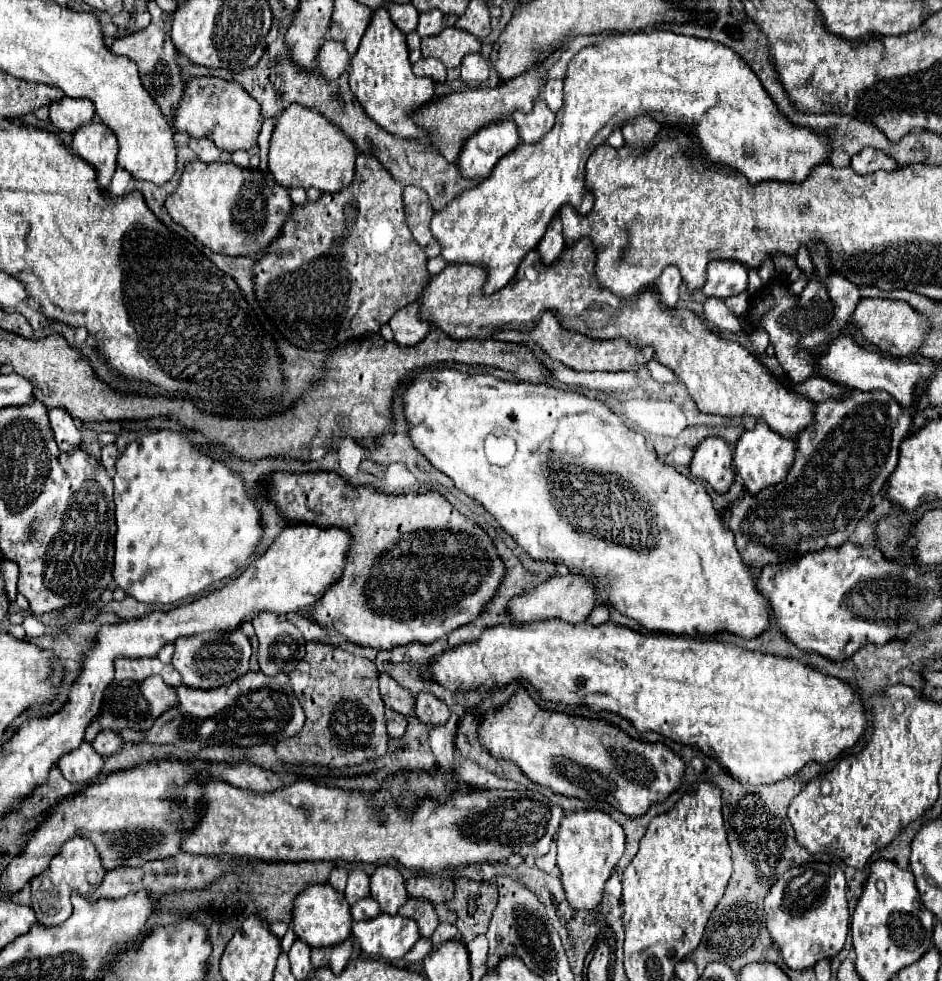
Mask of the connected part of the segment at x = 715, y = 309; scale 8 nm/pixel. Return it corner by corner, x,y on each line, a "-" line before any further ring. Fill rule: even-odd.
710,297
710,299
706,299
706,303
704,303
704,319
710,323
710,325
714,325
716,329
720,329
720,331
728,331
728,333
734,333
741,331
741,326
738,322
738,316
720,299
716,299
716,297

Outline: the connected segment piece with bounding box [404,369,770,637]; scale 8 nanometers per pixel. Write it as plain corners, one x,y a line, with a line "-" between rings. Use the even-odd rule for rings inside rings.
440,369
440,371
424,371
422,375
416,375
410,383
408,383
408,387
406,387
406,391
404,391
404,405
406,405
406,419
408,419
408,423
410,423
410,437
412,437
412,443
414,443
414,447
420,451
420,453
424,453
424,457
438,469
438,471
442,471
442,473
446,473
452,481
454,481
454,485
462,491
462,493
466,493
468,497
472,497
474,501
478,501
498,523
500,523
500,527
534,559
534,561
550,561
550,563
560,563
560,565
566,565
572,573
580,573
580,575
586,575
588,579
594,579
594,581
598,581
596,585
600,585
598,589
600,589
600,593
604,593
606,597
608,597
608,601
610,601
610,605
616,609
616,611
620,611
622,615
626,615
626,617
630,617
630,619
634,619
634,621
638,621
642,627
646,627
646,629
650,629
650,631
666,631
666,633
674,633
674,635
714,635
714,633
718,633
718,631
728,631
728,633
738,633
738,635
742,635
742,637
756,637
756,635
760,635
762,631
766,631
768,627
770,627
770,605
764,601
764,597
756,591
756,583
754,583
754,579
752,579
752,575
750,575
750,571
748,571
748,567
742,563
742,559
740,559
740,553
738,553
738,549
736,549
736,545
734,545
734,535
732,535
732,531
722,523
722,517
720,517
720,513
714,509
714,505
712,505
712,499
710,499
710,495
708,495
708,491
704,489
704,485
702,483
698,483
698,481
692,481
692,479
688,479
688,477
684,477
682,473
678,473
674,467
670,467
670,465
666,465
666,463
662,463
658,457
656,457
656,453
652,451
652,449
648,449
646,447
646,441
644,441
644,435
640,435
640,433
636,433
636,431
632,431
632,429
628,429
626,427
626,423
616,415
616,413
612,413
610,411
610,407
606,405
606,403
602,403
602,401
596,401
596,399
588,399
588,397
584,397
582,393
574,393
574,391
564,391
564,389
556,389
556,387
552,387
552,385
548,385
548,383
530,383
530,381
502,381
502,379
496,379
496,377
492,377
492,375
464,375
464,373
458,373
458,371
448,371
448,369
-
598,513
602,513
602,517
600,517
600,529
596,527
596,523
592,525
594,529
588,529
586,527
586,515
598,515
-
608,535
614,535
614,539
608,539

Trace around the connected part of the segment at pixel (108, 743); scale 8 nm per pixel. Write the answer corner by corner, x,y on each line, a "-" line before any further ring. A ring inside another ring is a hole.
100,731
94,741
92,741
92,747
96,749
96,753
100,753
102,757
110,757
114,755
116,751
120,751
124,747
124,741
118,733
114,731

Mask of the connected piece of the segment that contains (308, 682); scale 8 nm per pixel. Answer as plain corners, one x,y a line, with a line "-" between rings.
314,641
306,645
306,655
290,673
290,685
306,713
306,727
298,739
286,739
274,747
276,757
286,765
322,765
322,767
350,767
384,757
388,753
388,731
384,717
384,703
378,693
378,671
370,659
350,655
326,643

